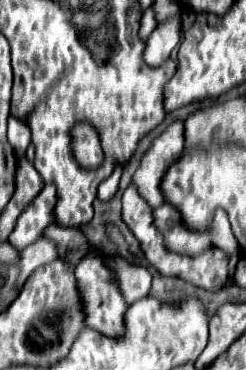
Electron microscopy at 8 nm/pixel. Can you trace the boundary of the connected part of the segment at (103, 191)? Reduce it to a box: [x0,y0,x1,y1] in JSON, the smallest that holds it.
[97,167,121,203]

